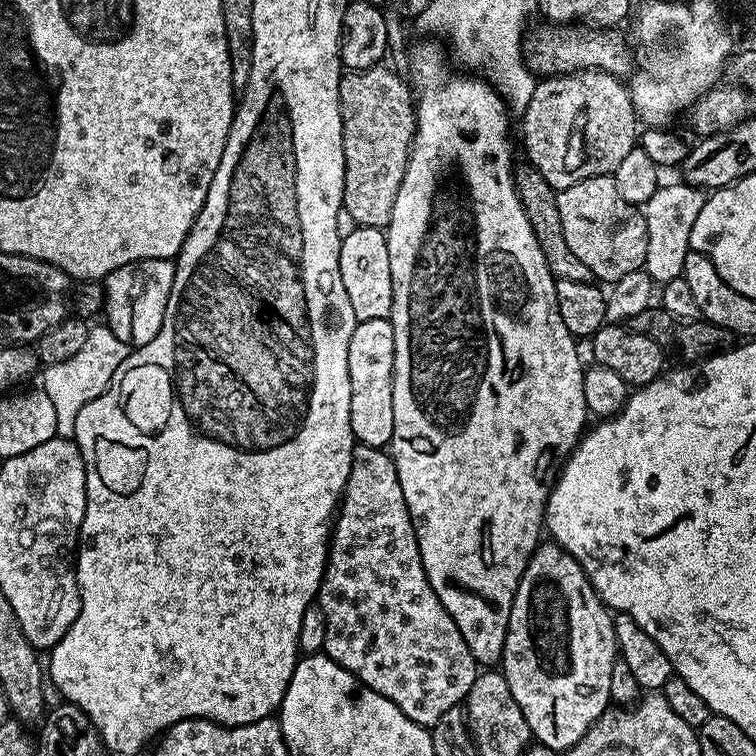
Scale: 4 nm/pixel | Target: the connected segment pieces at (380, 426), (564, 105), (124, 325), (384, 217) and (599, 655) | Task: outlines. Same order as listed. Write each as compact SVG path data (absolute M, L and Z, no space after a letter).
M391 319L361 320L350 338L350 426L353 437L371 448L387 449L394 434L394 326Z
M586 68L583 72L566 72L558 76L541 79L537 83L533 97L530 98L530 104L522 113L522 119L524 119L524 152L528 155L527 163L536 168L538 174L542 174L542 178L546 178L546 182L550 182L550 186L557 190L574 186L586 178L613 175L618 165L622 163L622 158L626 158L626 154L630 154L630 150L637 147L638 144L638 127L636 128L638 117L636 108L632 104L629 85L619 76L611 76L608 72L598 72L594 68Z
M139 260L126 266L118 266L118 270L104 277L103 319L108 319L105 320L107 328L119 340L126 342L129 349L135 350L146 346L146 342L152 341L158 335L158 330L162 330L162 318L166 318L166 302L170 302L170 286L174 286L175 273L176 266L172 260Z
M385 66L367 68L361 72L345 71L340 78L340 113L342 114L342 146L344 147L344 206L343 211L354 218L354 222L361 228L387 229L390 214L394 210L394 198L398 198L398 186L402 186L402 178L406 174L406 166L410 158L412 140L416 136L416 100L414 92L408 89L408 84L396 72L391 72Z
M544 542L532 553L530 562L518 582L518 590L514 594L514 606L510 610L510 622L506 630L506 642L504 643L504 654L502 657L502 671L506 682L510 686L510 694L514 694L514 702L522 710L526 718L529 730L532 731L532 740L537 745L554 750L558 754L567 753L569 748L576 745L594 726L594 722L603 712L608 711L612 696L612 671L618 668L618 649L616 646L616 625L613 613L608 605L600 601L600 596L594 590L594 586L589 582L588 575L582 570L582 566L576 561L565 548L560 547L555 542Z

